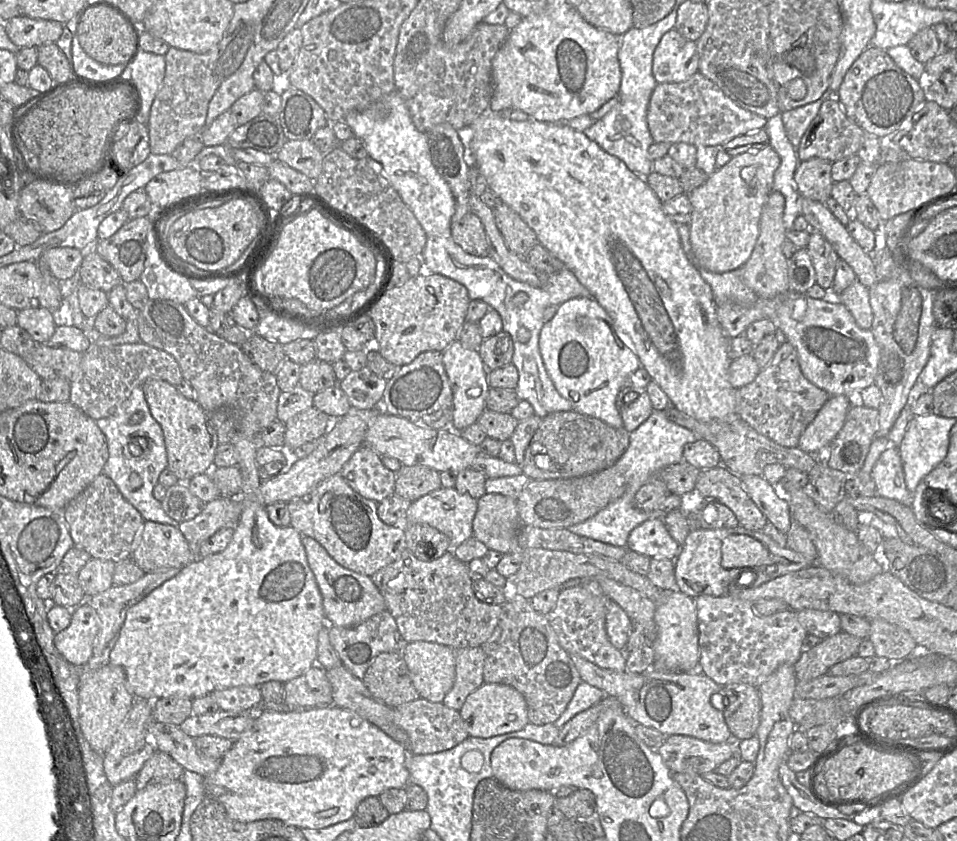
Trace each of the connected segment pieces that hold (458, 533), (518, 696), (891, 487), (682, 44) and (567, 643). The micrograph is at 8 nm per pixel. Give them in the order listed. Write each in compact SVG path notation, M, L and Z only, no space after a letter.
M441 487L411 502L406 522L427 524L445 534L452 548L473 537L472 523L478 507L478 499L467 494L460 494L455 488Z
M483 683L470 693L459 709L459 714L468 736L472 737L489 738L515 732L529 722L523 695L509 685L497 683Z
M890 446L879 457L872 470L872 478L876 486L876 496L911 505L911 493L905 483L899 447Z
M675 28L666 32L653 54L652 72L656 82L684 82L698 68L696 41L684 38Z
M582 585L567 588L560 592L554 609L545 616L569 655L581 656L603 669L626 671L625 651L615 648L606 633L606 598L594 595Z

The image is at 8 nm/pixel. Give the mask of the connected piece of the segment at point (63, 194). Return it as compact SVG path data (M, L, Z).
M34 180L19 193L21 216L38 223L42 234L61 228L75 213L74 187Z

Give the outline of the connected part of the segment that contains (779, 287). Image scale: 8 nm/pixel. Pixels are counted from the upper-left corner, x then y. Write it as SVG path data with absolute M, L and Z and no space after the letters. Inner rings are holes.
M772 191L762 208L756 245L750 258L741 266L745 285L759 298L773 298L789 290L787 258L782 250L783 243L787 239L787 229L783 224L784 209L784 196L780 192Z

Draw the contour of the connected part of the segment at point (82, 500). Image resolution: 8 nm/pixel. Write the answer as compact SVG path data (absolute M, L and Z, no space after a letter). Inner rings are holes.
M98 475L64 509L69 532L75 547L85 550L92 558L114 563L131 559L143 530L145 520L138 510L120 493L106 475Z

